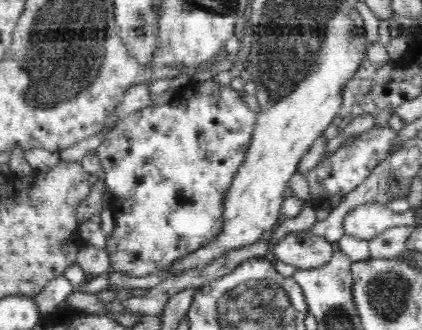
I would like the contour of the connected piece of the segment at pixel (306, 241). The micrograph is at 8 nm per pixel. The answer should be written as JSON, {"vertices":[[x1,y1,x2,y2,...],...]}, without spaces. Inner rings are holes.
{"vertices":[[305,229,283,236,271,252,271,258,303,270,329,264,332,255,332,243]]}

